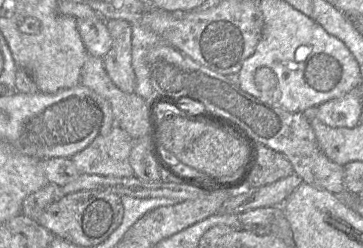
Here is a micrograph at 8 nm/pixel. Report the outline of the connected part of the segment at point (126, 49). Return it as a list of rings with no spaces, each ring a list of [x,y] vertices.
[[[108,19],[111,47],[103,57],[104,67],[114,84],[125,93],[134,93],[136,76],[132,67],[132,27],[122,19]]]

